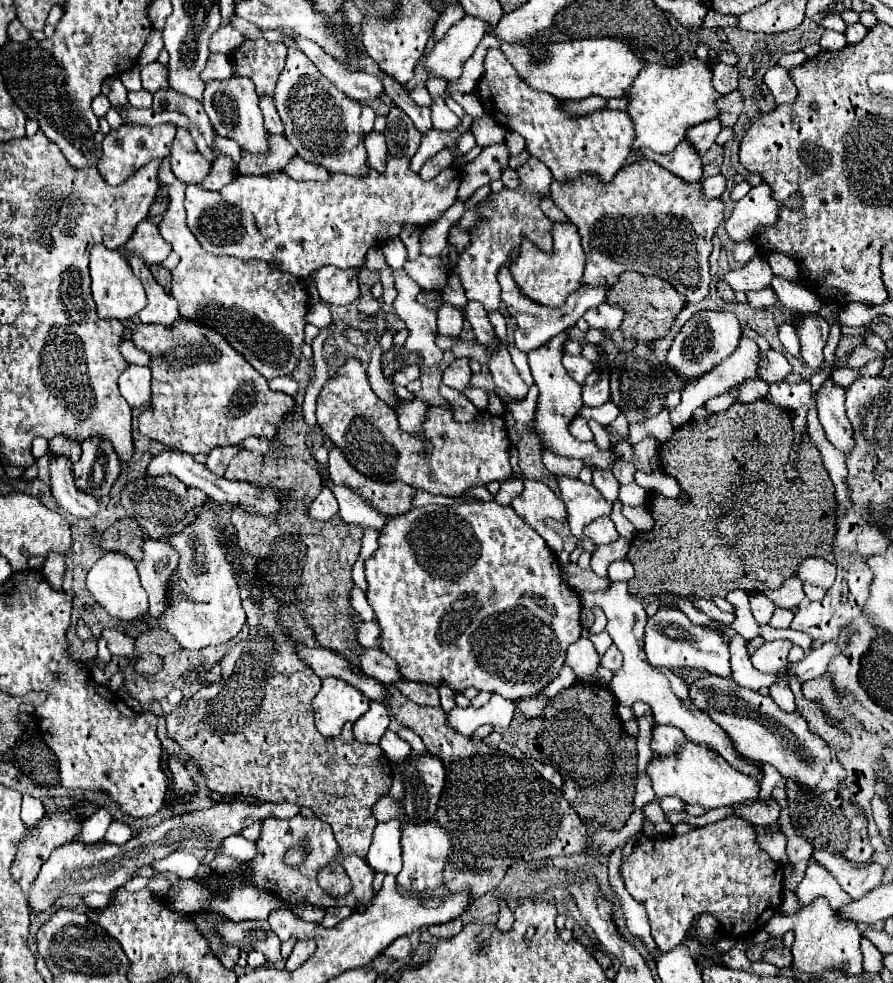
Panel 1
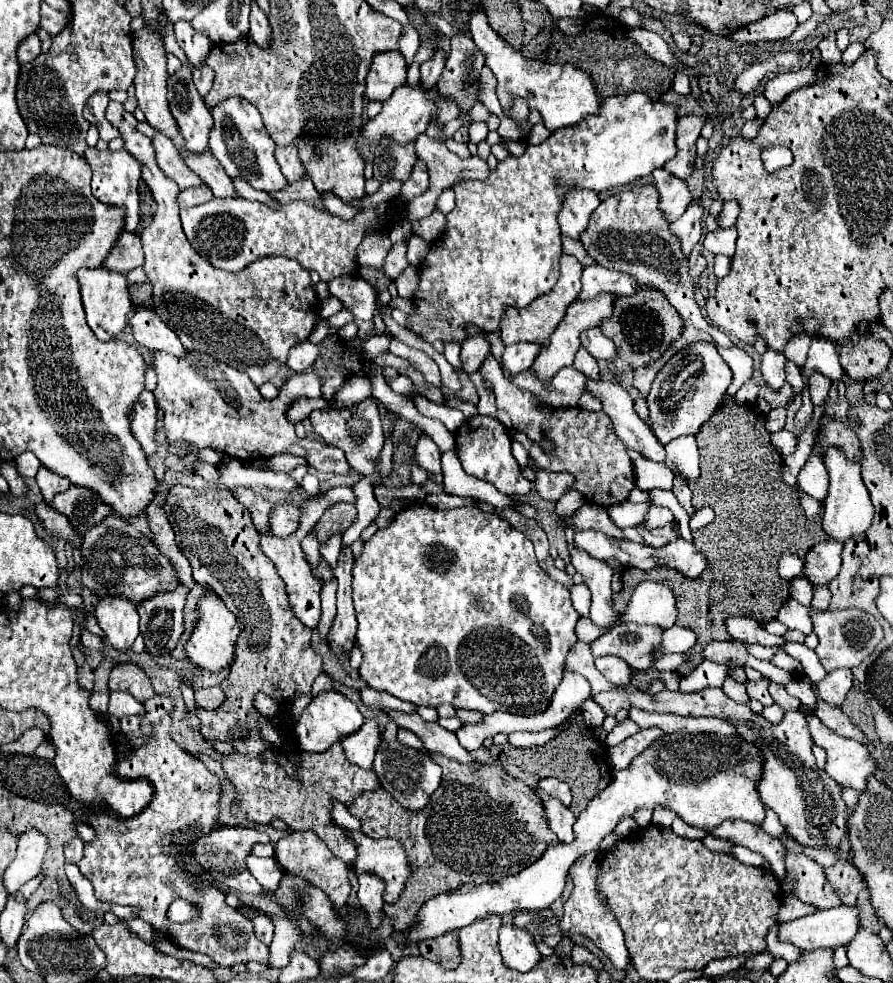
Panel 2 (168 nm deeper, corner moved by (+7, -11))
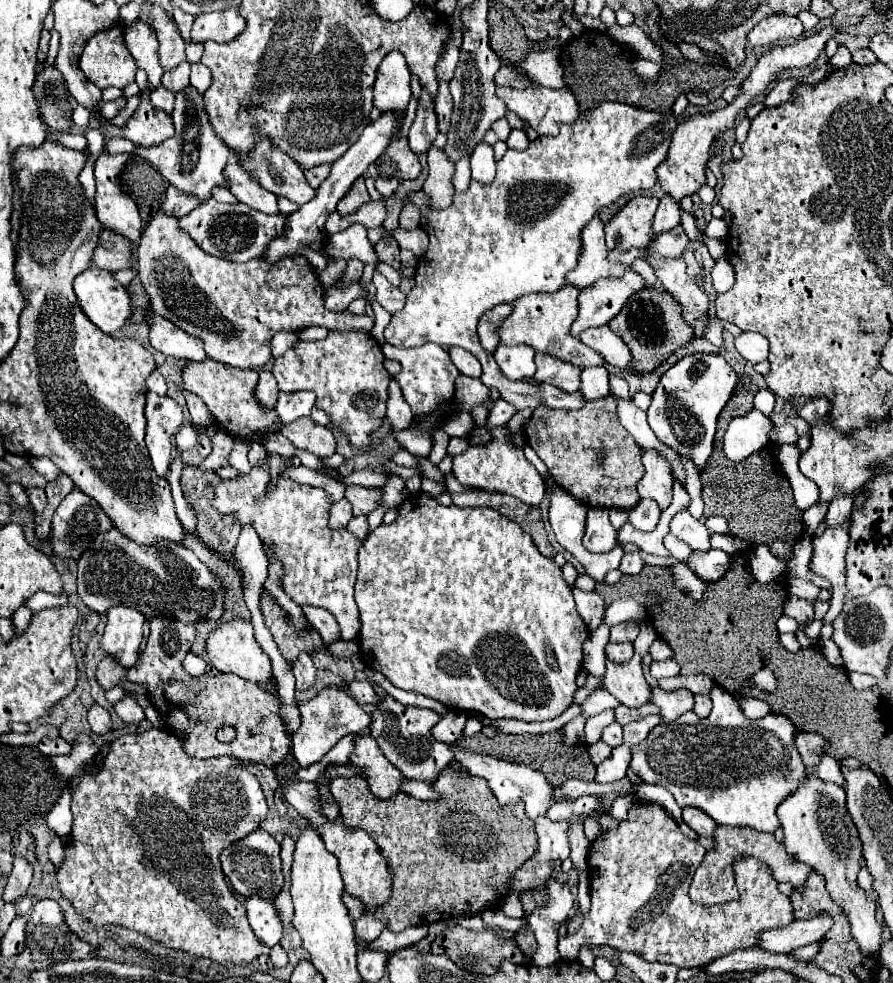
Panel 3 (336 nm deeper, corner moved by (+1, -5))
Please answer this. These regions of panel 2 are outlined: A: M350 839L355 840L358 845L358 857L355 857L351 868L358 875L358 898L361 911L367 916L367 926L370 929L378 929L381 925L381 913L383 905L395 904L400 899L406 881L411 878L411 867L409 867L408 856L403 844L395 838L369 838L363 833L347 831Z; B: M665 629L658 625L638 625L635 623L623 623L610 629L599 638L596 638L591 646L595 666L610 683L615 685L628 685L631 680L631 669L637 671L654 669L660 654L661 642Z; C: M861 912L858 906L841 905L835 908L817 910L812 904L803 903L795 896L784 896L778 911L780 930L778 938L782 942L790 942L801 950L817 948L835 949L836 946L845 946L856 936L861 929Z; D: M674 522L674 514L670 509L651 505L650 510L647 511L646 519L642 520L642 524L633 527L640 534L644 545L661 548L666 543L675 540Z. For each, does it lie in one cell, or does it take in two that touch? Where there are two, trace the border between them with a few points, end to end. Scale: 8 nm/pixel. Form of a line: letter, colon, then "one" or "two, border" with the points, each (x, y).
A: two, border (358, 875), (361, 872), (370, 872), (376, 874), (385, 883), (382, 894), (384, 903)
B: two, border (595, 659), (604, 655), (617, 655), (631, 668)
C: two, border (818, 911), (799, 917), (780, 923)
D: two, border (673, 523), (652, 528), (642, 524)

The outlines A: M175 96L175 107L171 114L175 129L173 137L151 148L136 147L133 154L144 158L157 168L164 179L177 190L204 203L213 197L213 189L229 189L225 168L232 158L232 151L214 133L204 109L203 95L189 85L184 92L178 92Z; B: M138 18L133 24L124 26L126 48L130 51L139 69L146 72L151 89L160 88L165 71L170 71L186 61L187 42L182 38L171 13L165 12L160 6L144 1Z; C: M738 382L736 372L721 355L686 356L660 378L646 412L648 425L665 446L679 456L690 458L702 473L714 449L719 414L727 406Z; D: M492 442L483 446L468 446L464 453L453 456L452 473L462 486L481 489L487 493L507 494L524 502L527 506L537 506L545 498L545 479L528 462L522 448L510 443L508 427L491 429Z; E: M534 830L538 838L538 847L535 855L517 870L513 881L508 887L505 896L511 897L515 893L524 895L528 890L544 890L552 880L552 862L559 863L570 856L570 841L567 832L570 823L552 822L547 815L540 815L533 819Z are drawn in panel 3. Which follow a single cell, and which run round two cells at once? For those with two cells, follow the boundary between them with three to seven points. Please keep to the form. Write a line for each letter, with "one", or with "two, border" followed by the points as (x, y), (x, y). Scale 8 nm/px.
A: one
B: two, border (138, 19), (154, 33), (157, 42), (159, 65), (165, 70)
C: one
D: one
E: one

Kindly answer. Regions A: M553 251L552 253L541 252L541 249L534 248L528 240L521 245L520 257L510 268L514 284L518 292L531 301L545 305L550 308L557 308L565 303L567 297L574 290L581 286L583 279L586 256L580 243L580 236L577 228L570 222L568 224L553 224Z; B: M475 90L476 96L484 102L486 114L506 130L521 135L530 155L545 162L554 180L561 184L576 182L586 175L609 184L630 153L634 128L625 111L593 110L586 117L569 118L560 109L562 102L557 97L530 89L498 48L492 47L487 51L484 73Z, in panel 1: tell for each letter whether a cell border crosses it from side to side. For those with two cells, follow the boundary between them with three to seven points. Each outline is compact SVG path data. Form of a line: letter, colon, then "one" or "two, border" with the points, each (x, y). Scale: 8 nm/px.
A: one
B: one

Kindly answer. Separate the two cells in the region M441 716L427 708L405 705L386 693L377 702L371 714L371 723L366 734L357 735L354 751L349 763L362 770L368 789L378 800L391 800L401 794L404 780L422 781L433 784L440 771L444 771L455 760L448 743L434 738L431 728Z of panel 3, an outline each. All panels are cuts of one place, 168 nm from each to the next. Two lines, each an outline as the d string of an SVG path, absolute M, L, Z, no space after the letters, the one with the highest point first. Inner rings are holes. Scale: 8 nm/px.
M386 693L374 707L367 734L372 735L389 762L392 762L407 780L433 784L440 771L444 771L455 760L451 745L436 740L432 735L431 728L434 728L440 719L441 716L433 710L401 704Z
M361 734L355 738L354 751L351 753L349 763L356 768L362 770L363 778L368 782L368 789L372 792L372 796L378 800L391 800L394 796L401 794L402 782L407 780L396 766L389 762L388 758L383 754L382 749L378 746L378 742L372 738L372 735Z

